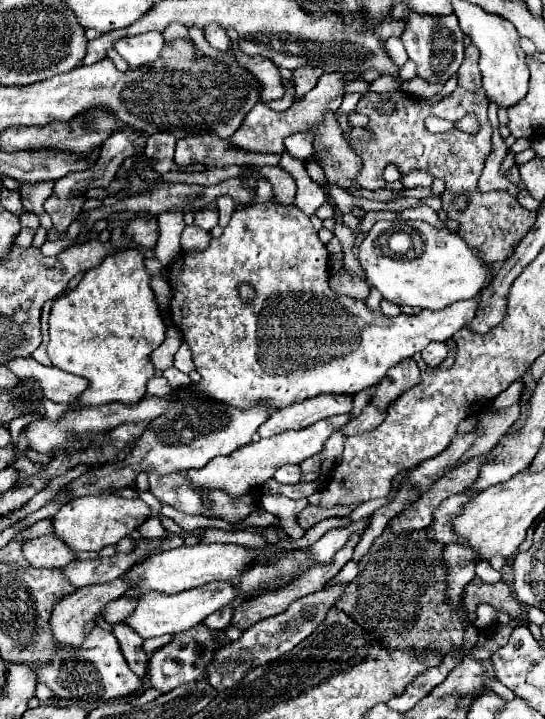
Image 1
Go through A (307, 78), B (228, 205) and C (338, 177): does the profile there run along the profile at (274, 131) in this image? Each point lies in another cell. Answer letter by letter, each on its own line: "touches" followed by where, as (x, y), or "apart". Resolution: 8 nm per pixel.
A: touches (311, 89)
B: apart
C: touches (322, 120)

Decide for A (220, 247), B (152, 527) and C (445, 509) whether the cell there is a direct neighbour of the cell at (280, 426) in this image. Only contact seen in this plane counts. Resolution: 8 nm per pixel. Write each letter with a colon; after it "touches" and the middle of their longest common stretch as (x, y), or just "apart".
A: touches (311, 397)
B: apart
C: apart

